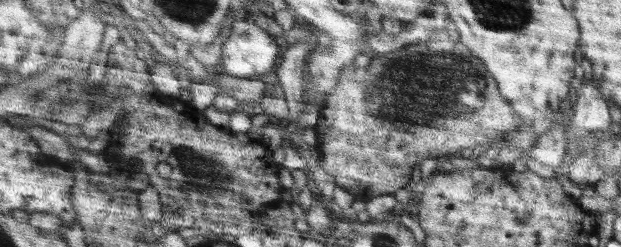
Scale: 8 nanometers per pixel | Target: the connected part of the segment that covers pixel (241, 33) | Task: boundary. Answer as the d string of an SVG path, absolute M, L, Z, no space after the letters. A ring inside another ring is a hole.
M241 22L232 24L230 36L221 50L222 59L217 70L238 78L272 73L280 58L280 46L266 30Z

